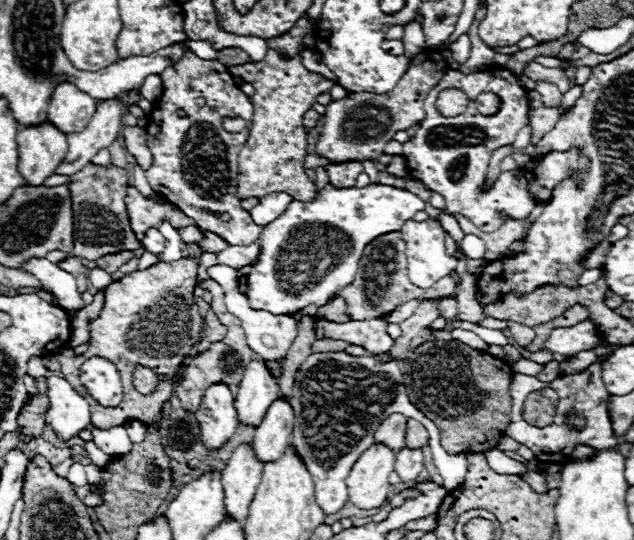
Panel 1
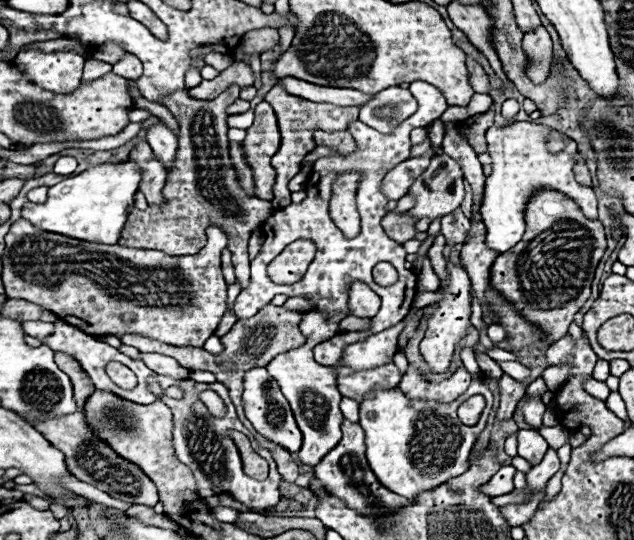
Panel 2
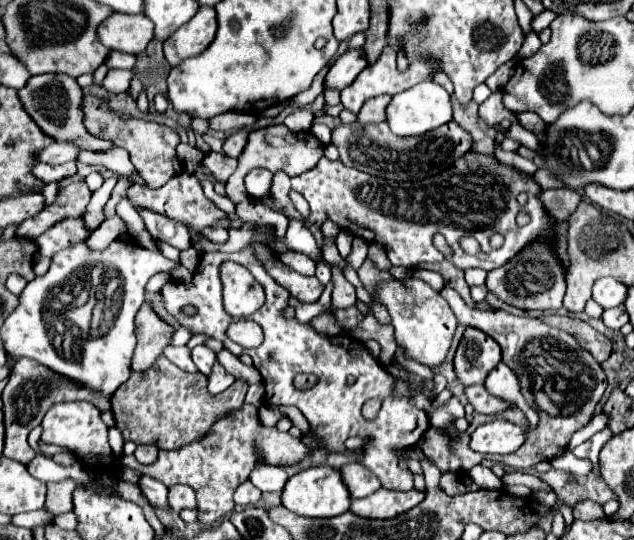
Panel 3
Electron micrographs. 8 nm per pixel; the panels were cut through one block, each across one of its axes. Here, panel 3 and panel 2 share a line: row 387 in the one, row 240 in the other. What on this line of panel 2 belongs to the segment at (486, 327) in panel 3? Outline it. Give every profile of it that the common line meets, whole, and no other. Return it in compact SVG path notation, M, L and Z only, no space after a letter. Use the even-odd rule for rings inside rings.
M540 188L540 192L536 190L530 196L528 206L524 210L524 220L526 220L524 238L514 248L500 254L492 264L490 286L500 294L504 294L508 302L512 302L526 320L538 324L540 330L546 334L546 342L552 344L554 340L568 334L568 326L572 324L574 314L590 298L590 284L594 280L596 264L606 252L606 234L604 226L598 220L588 220L572 198L550 188ZM538 218L576 218L576 220L568 220L566 232L562 230L554 232L556 238L548 244L542 242L542 248L536 250Z

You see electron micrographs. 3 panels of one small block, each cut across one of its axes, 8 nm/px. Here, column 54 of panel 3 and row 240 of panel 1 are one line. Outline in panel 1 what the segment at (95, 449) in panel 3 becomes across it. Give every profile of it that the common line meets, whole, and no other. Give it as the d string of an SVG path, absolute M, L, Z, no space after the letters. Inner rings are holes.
M408 220L400 232L406 242L408 276L412 284L418 288L430 288L455 269L457 259L446 255L445 231L440 222Z

